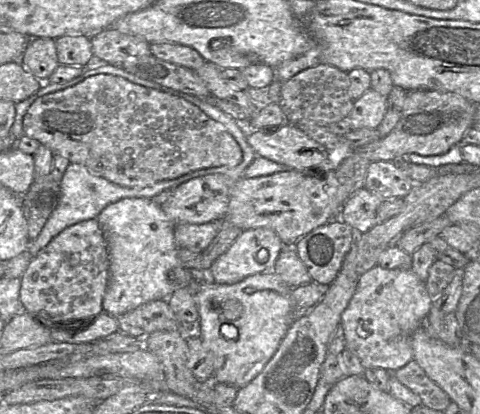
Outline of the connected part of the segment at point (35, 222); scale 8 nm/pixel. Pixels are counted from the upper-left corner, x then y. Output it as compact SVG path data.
M50 174L34 181L21 196L21 206L28 224L28 236L35 240L60 200L60 182Z

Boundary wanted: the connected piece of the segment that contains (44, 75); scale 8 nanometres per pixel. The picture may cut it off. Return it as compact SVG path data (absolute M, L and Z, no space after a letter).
M31 38L20 61L35 78L48 80L59 65L55 40Z

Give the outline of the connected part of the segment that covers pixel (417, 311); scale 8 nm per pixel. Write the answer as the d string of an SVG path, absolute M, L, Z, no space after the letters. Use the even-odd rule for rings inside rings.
M372 267L360 276L354 295L341 315L345 348L361 360L365 369L396 371L413 359L411 336L425 324L432 301L426 283L411 269Z

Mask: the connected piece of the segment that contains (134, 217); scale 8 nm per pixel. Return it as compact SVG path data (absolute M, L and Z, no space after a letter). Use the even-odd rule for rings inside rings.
M124 198L106 206L97 216L109 251L109 279L102 308L117 318L138 306L156 300L165 300L175 292L169 273L182 268L178 258L178 247L174 239L176 224L165 214L160 205L148 198Z

